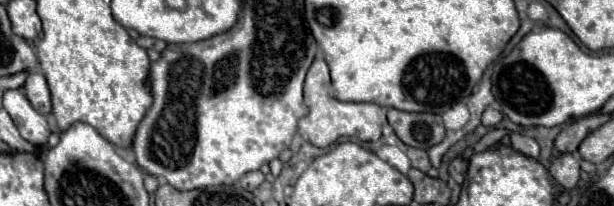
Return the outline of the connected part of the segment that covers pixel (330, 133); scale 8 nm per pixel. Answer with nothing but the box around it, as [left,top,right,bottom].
[298,55,384,147]

